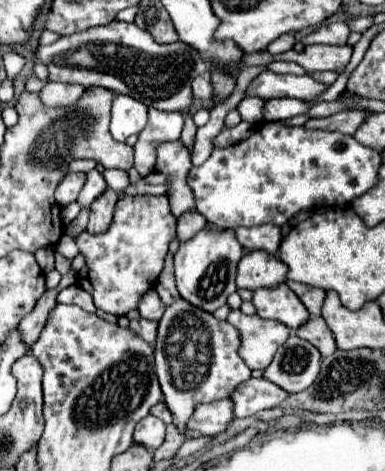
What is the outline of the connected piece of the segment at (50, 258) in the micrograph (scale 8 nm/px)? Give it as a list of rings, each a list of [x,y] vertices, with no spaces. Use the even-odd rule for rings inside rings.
[[[41,248],[41,254],[35,254],[39,266],[41,266],[45,272],[49,272],[49,270],[55,268],[55,256],[53,256],[53,254],[55,254],[53,248]]]

